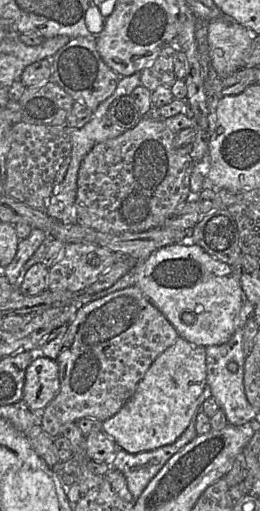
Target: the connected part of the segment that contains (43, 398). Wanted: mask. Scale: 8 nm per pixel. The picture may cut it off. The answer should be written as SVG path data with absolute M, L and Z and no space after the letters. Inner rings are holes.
M44 356L33 360L26 370L22 398L31 412L41 413L57 396L59 389L57 361Z

